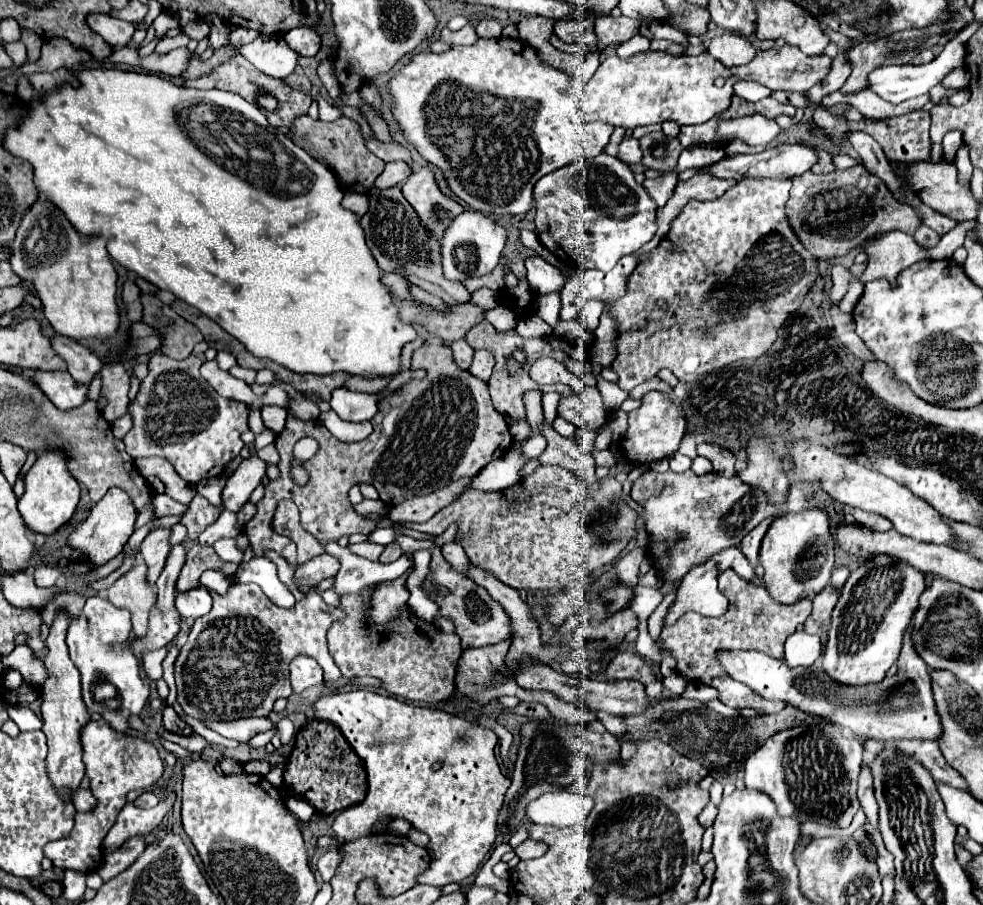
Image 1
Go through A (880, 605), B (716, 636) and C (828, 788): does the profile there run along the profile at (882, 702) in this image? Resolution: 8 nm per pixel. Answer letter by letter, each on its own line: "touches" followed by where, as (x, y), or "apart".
A: touches (833, 678)
B: touches (742, 682)
C: touches (832, 723)

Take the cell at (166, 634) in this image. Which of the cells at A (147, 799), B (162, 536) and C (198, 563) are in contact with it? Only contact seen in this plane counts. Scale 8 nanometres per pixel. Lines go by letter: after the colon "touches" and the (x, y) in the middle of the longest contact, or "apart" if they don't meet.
A: apart
B: touches (164, 565)
C: touches (181, 569)

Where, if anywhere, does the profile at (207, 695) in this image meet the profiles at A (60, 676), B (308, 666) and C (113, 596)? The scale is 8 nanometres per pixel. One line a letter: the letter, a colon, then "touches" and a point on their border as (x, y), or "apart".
A: apart
B: touches (307, 656)
C: apart

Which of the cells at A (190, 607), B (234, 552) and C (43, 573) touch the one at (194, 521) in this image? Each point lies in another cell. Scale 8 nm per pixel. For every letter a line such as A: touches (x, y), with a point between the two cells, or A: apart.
A: apart
B: apart
C: apart

